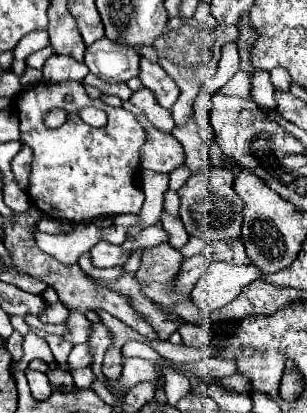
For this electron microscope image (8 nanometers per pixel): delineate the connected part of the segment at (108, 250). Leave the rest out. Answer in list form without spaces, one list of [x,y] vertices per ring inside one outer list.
[[[100,240],[100,244],[90,248],[92,254],[92,264],[96,268],[112,268],[112,266],[124,266],[130,258],[128,250],[122,250],[122,246],[114,246],[108,244],[104,240]]]

